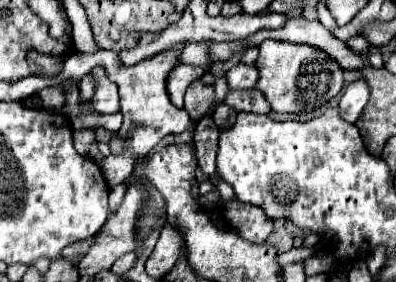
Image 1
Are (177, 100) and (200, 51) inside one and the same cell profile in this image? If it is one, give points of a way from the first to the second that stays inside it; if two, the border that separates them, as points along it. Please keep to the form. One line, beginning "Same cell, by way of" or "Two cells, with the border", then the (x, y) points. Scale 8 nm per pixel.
Two cells, with the border (180, 64), (190, 64), (190, 66), (202, 67), (205, 68), (205, 72)

